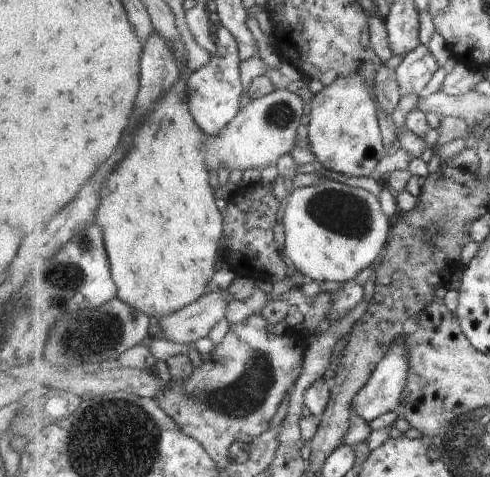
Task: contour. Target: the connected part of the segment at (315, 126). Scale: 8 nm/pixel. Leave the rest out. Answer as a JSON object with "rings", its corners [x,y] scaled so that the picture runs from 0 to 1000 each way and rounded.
{"rings":[[[727,155],[718,164],[690,164],[690,172],[665,178],[641,203],[631,222],[631,275],[637,310],[661,352],[710,369],[755,373],[771,344],[788,331],[786,289],[763,193],[763,180],[755,180],[751,168]]]}

